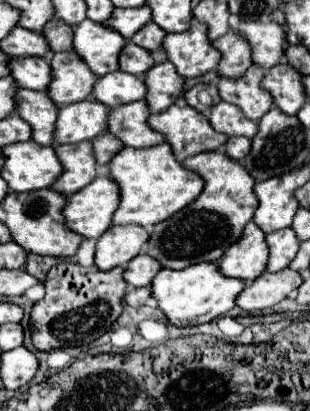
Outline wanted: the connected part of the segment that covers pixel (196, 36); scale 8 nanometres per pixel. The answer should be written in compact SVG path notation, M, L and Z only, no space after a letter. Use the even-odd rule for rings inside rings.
M195 20L187 32L167 34L161 52L165 52L165 58L177 68L181 78L197 78L219 64L219 52L207 38L207 26Z

